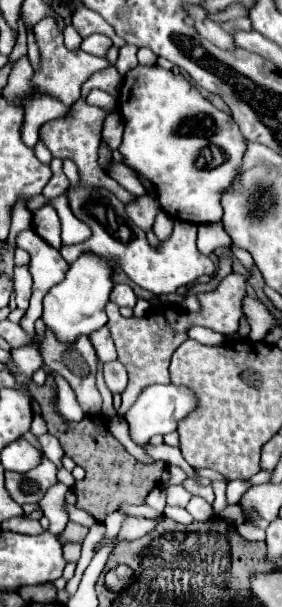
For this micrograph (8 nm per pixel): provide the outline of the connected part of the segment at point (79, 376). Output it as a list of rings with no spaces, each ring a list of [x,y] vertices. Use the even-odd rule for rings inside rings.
[[[46,330],[46,338],[38,340],[40,342],[40,354],[44,360],[44,368],[58,372],[60,376],[64,376],[68,380],[68,384],[72,386],[78,404],[82,406],[82,410],[86,414],[98,414],[100,406],[102,406],[102,396],[96,388],[96,370],[98,370],[98,358],[96,352],[90,344],[90,340],[86,336],[80,336],[80,340],[76,340],[76,344],[60,344],[58,340],[54,340],[52,332]]]

